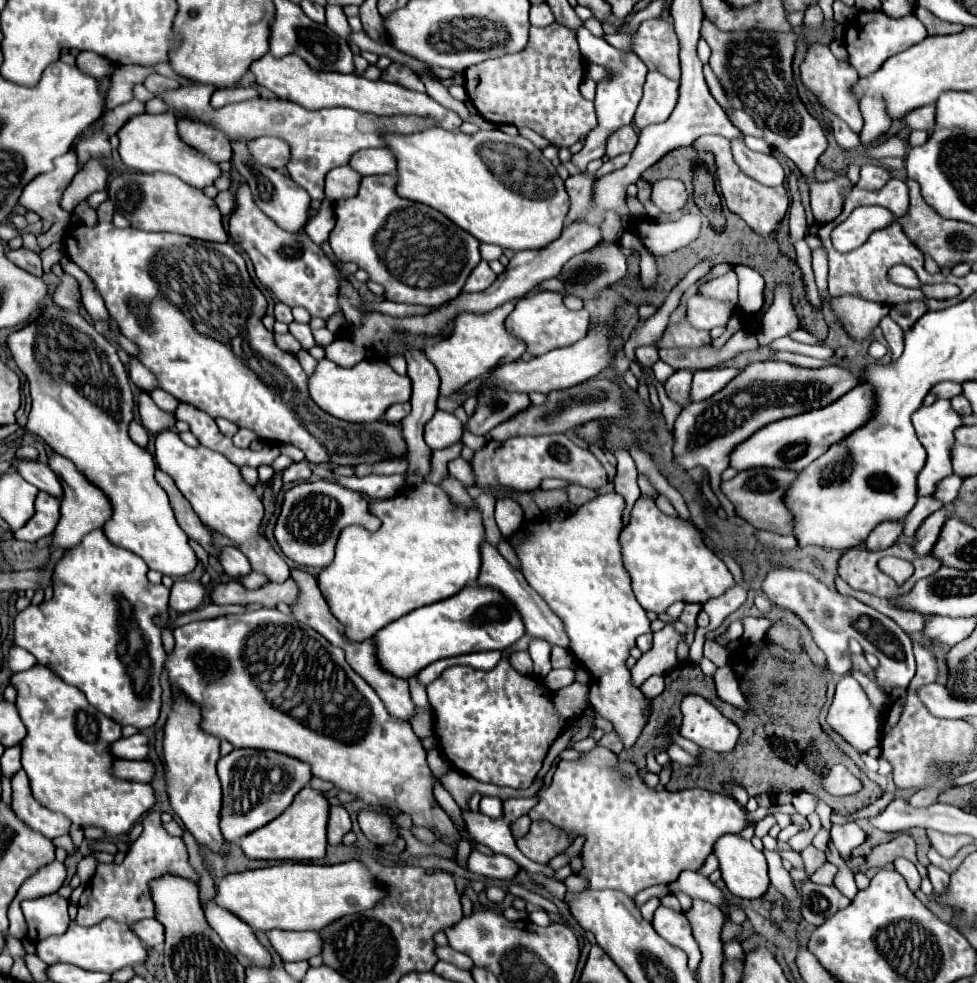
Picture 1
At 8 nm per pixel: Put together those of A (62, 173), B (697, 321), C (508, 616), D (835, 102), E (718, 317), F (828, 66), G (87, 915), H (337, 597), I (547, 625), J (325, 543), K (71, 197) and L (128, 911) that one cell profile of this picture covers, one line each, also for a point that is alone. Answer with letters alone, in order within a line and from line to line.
A
B E
C
D F
G L
H
I
J
K

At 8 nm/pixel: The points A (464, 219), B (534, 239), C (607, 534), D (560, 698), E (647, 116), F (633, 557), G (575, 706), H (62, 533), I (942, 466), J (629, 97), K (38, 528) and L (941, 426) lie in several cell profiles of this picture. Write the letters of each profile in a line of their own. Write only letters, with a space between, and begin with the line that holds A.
A B
C
D G
E
F
H
I L
J
K

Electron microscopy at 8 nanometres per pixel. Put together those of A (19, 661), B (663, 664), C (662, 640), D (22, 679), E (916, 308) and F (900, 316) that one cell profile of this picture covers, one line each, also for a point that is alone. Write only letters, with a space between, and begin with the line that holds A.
A
B C
D
E F

